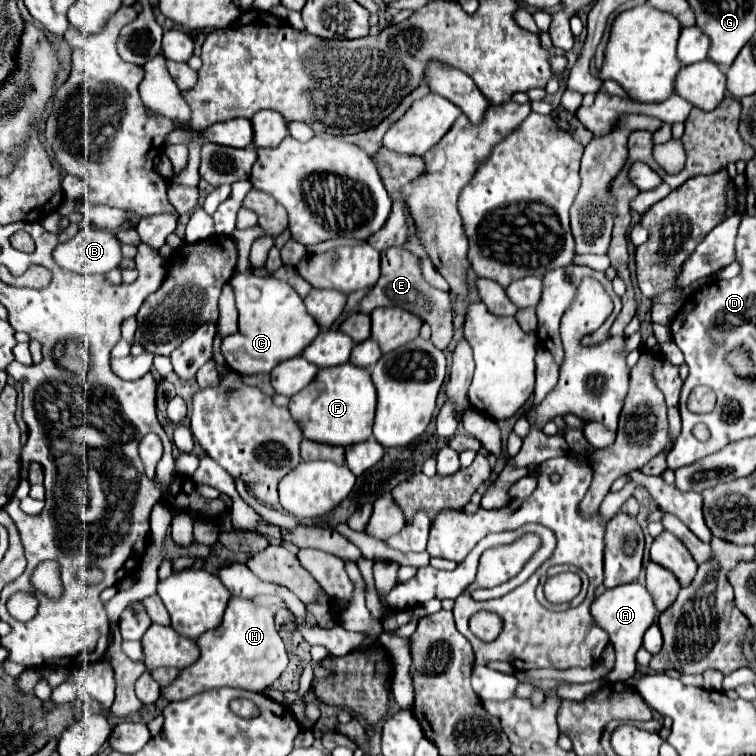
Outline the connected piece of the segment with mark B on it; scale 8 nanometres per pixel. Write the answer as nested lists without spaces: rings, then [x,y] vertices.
[[[82,226],[80,232],[52,252],[54,260],[64,268],[78,274],[106,274],[120,266],[122,244],[106,230]]]

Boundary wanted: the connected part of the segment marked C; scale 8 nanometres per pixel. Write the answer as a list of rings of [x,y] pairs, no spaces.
[[[250,268],[232,278],[232,288],[240,314],[238,332],[224,336],[220,348],[226,366],[232,372],[244,376],[270,372],[276,364],[300,356],[304,348],[318,336],[320,326],[306,312],[302,298],[296,294],[296,290],[290,284],[274,278],[272,274],[258,276]]]

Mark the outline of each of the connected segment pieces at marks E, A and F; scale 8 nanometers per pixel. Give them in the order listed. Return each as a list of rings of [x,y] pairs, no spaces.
[[[400,246],[388,248],[388,250],[382,252],[382,274],[380,274],[380,280],[362,298],[360,312],[370,314],[378,306],[400,306],[404,310],[410,310],[410,312],[418,314],[424,322],[428,322],[432,326],[432,338],[430,340],[440,350],[444,350],[448,346],[448,342],[452,340],[452,308],[450,308],[448,292],[432,288],[420,274],[418,258],[414,254],[402,250]]]
[[[630,582],[630,584],[622,584],[618,588],[610,588],[606,590],[602,596],[598,596],[592,602],[592,616],[598,622],[598,626],[602,626],[608,636],[610,642],[616,648],[616,664],[612,668],[612,672],[606,676],[610,682],[628,682],[634,674],[636,674],[636,662],[634,662],[634,654],[638,652],[638,648],[642,646],[642,636],[644,632],[652,626],[652,622],[658,616],[656,604],[652,594],[648,592],[646,586],[642,586],[640,582]]]
[[[350,362],[322,368],[316,376],[316,382],[308,386],[308,390],[300,390],[300,394],[290,398],[290,414],[300,424],[306,438],[324,444],[350,446],[360,440],[368,440],[372,436],[374,410],[376,410],[376,388],[372,384],[370,372],[360,366],[352,366]]]

